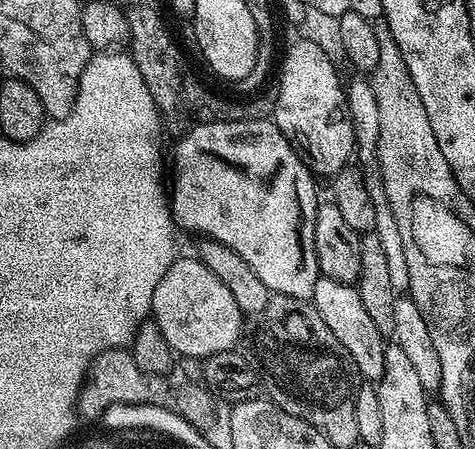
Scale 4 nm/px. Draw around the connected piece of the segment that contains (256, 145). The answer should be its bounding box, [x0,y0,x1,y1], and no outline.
[171,122,319,300]

